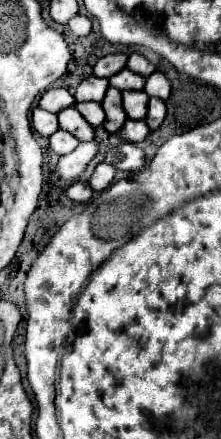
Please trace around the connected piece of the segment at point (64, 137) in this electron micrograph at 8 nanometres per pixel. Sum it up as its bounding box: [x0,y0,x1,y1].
[50,129,80,155]

